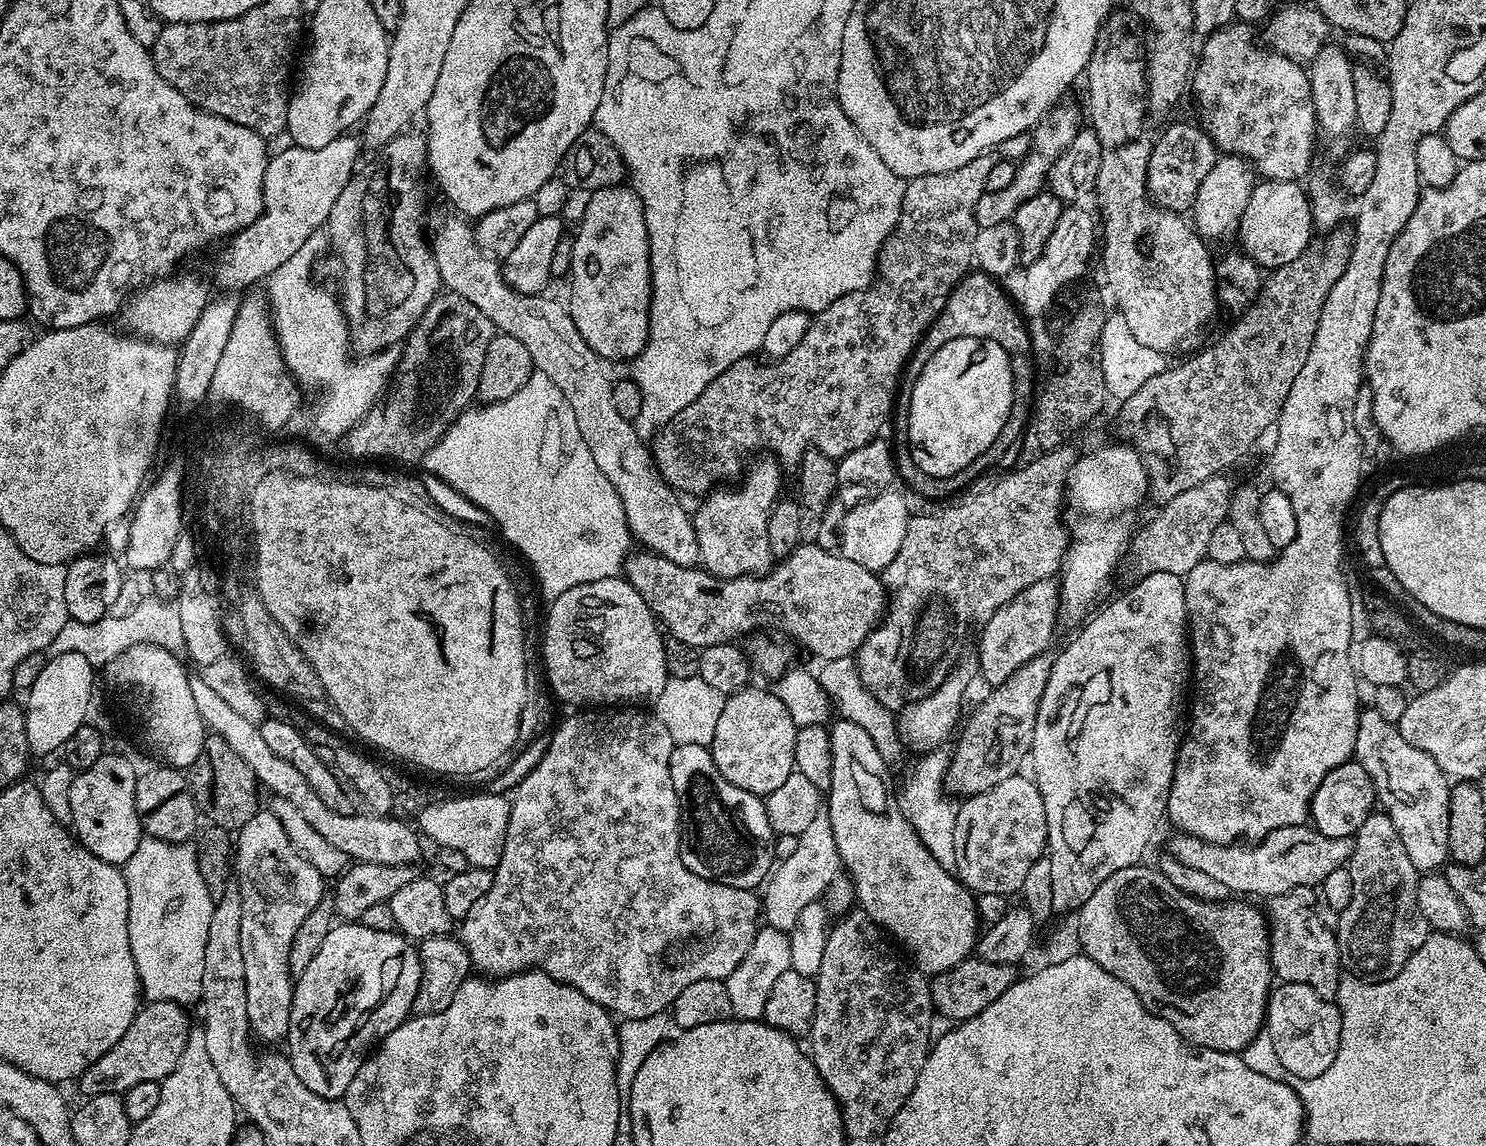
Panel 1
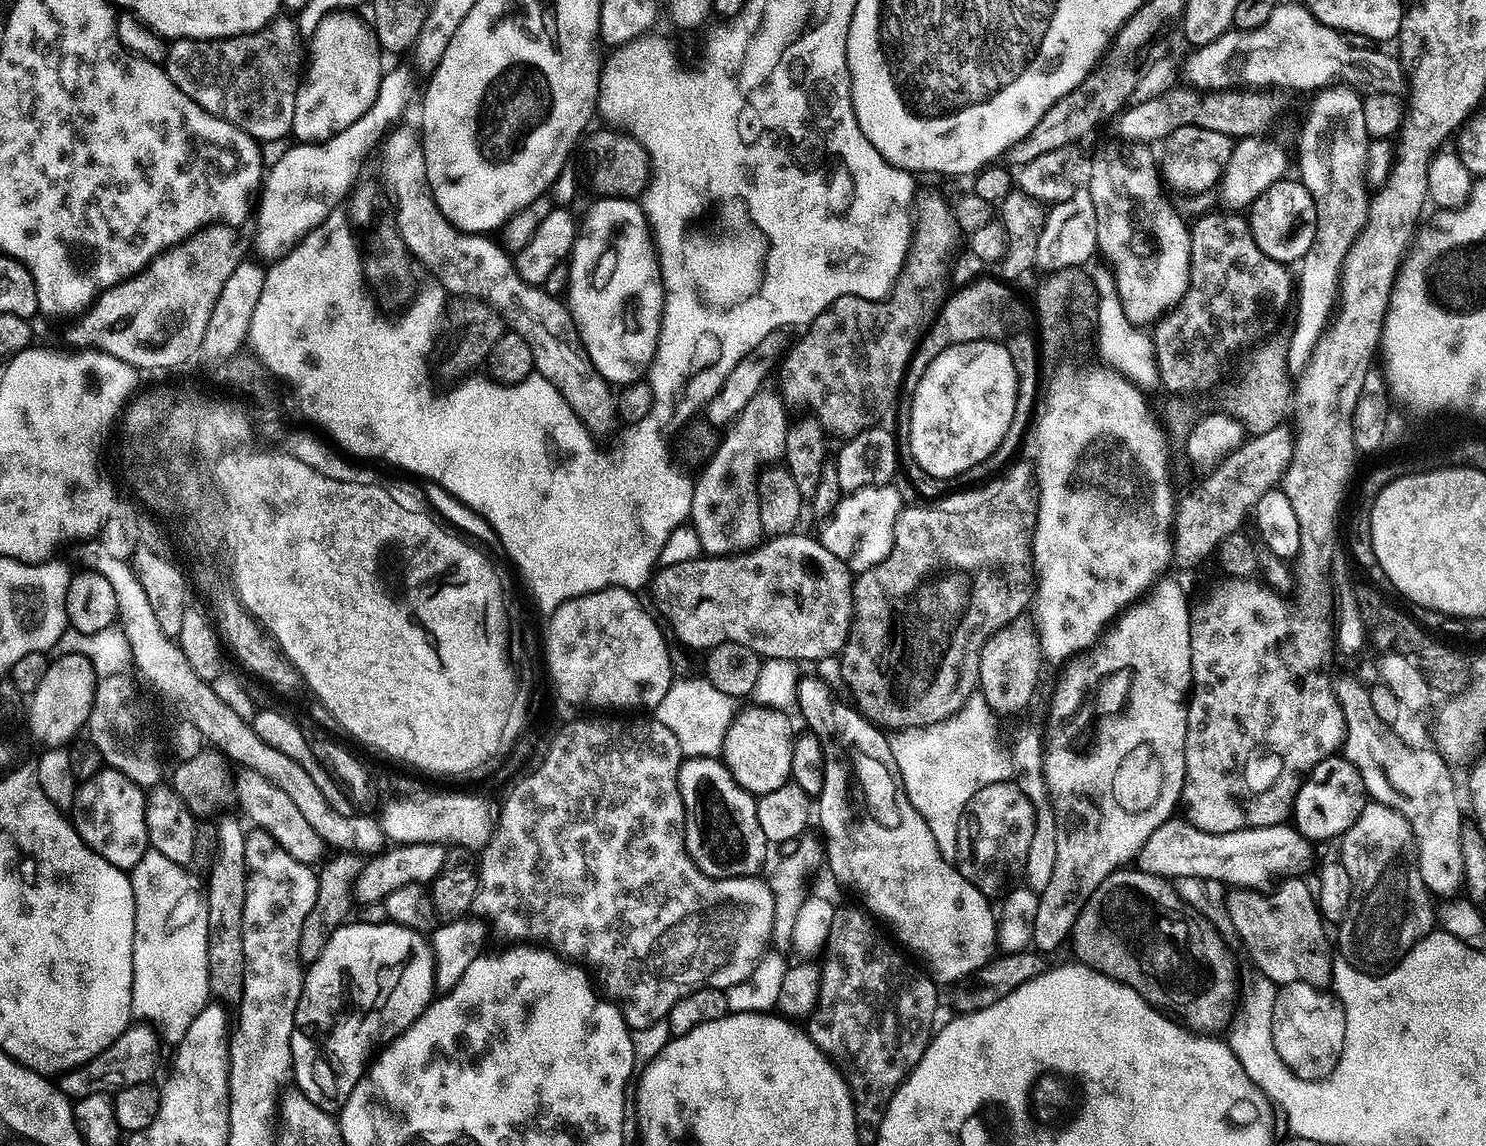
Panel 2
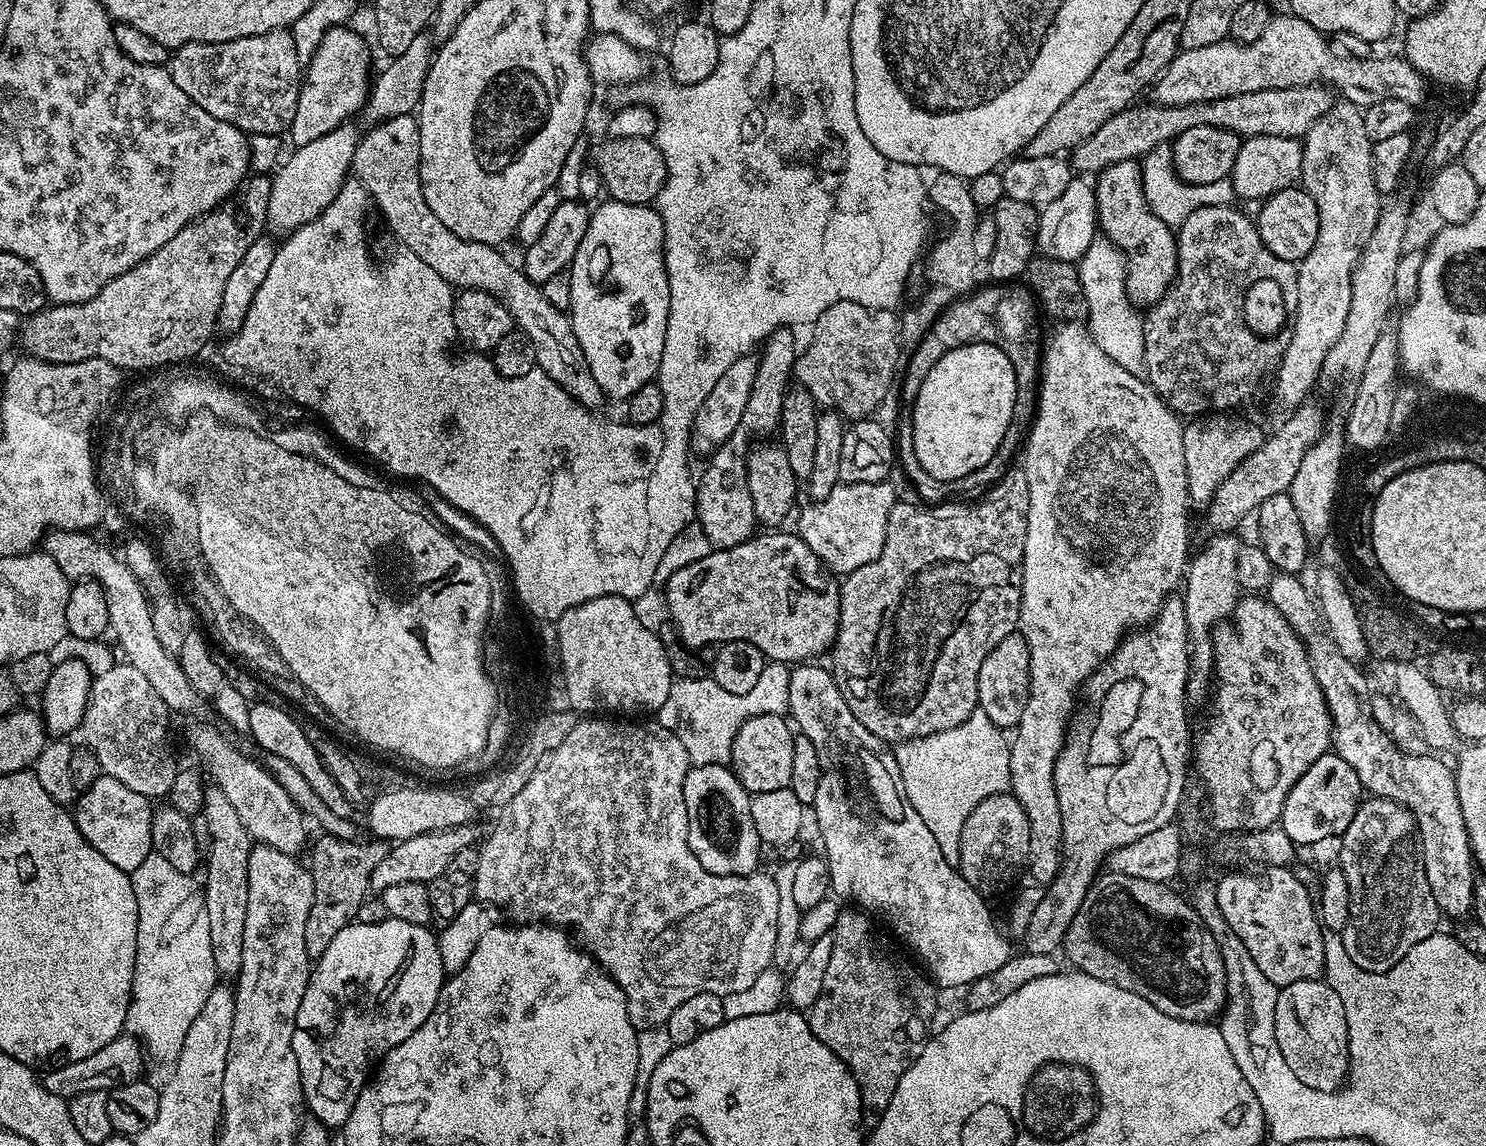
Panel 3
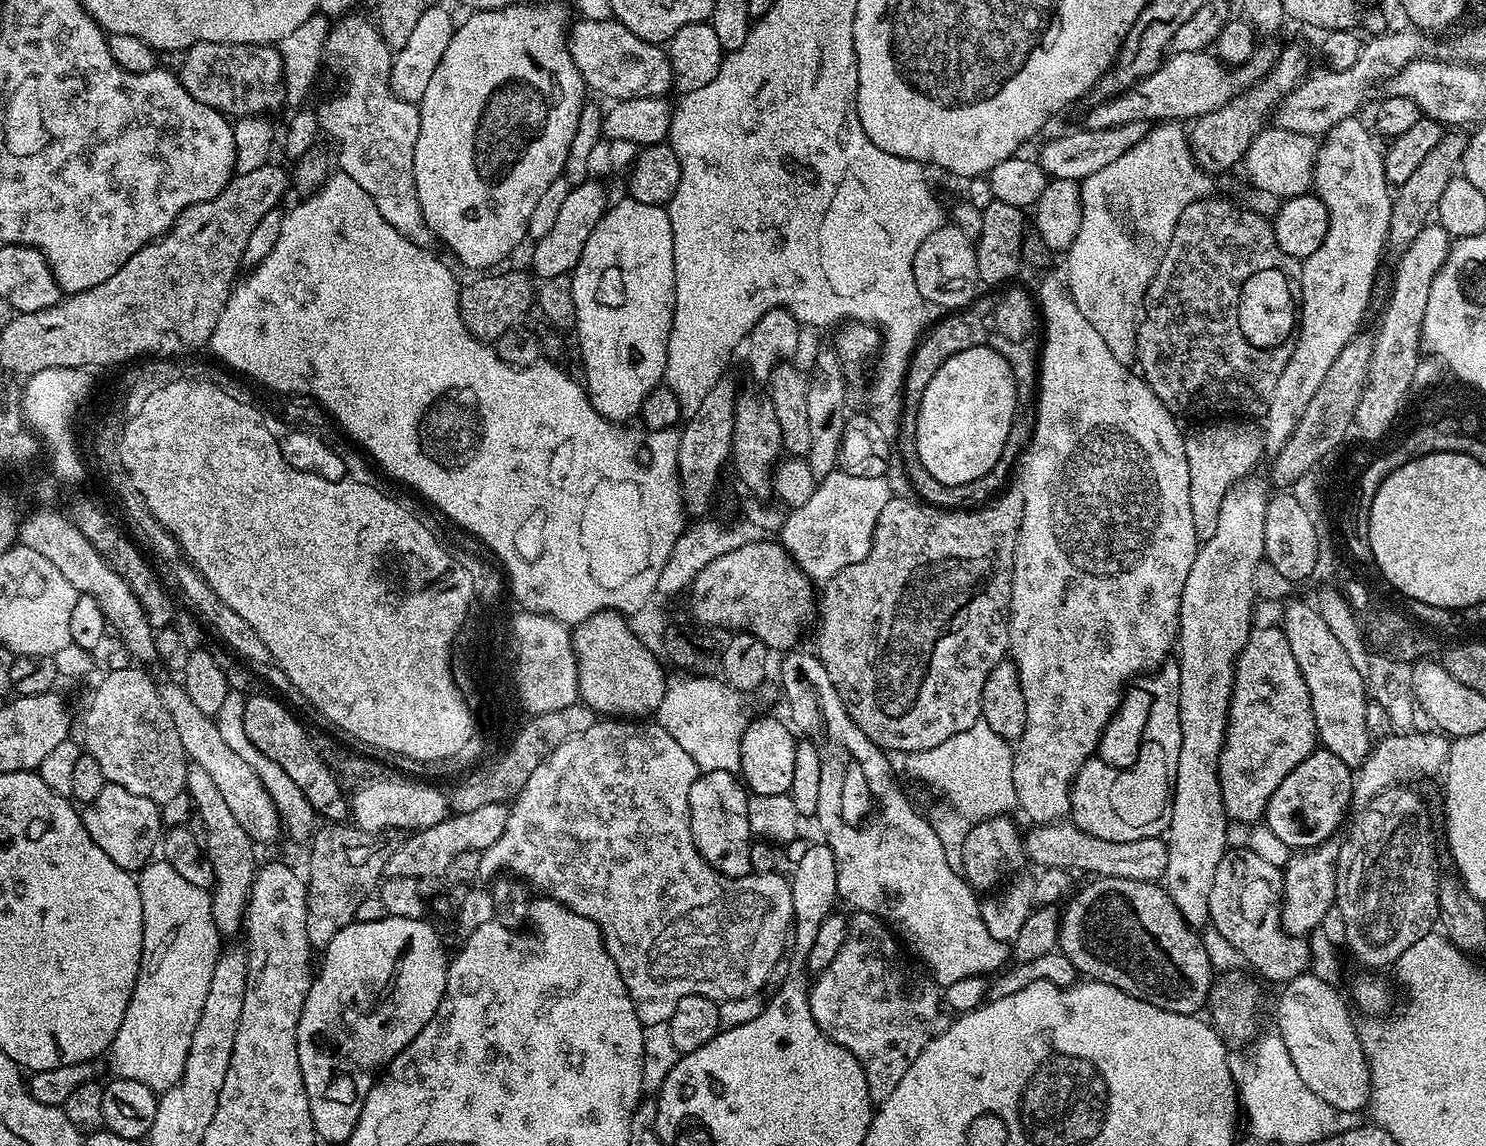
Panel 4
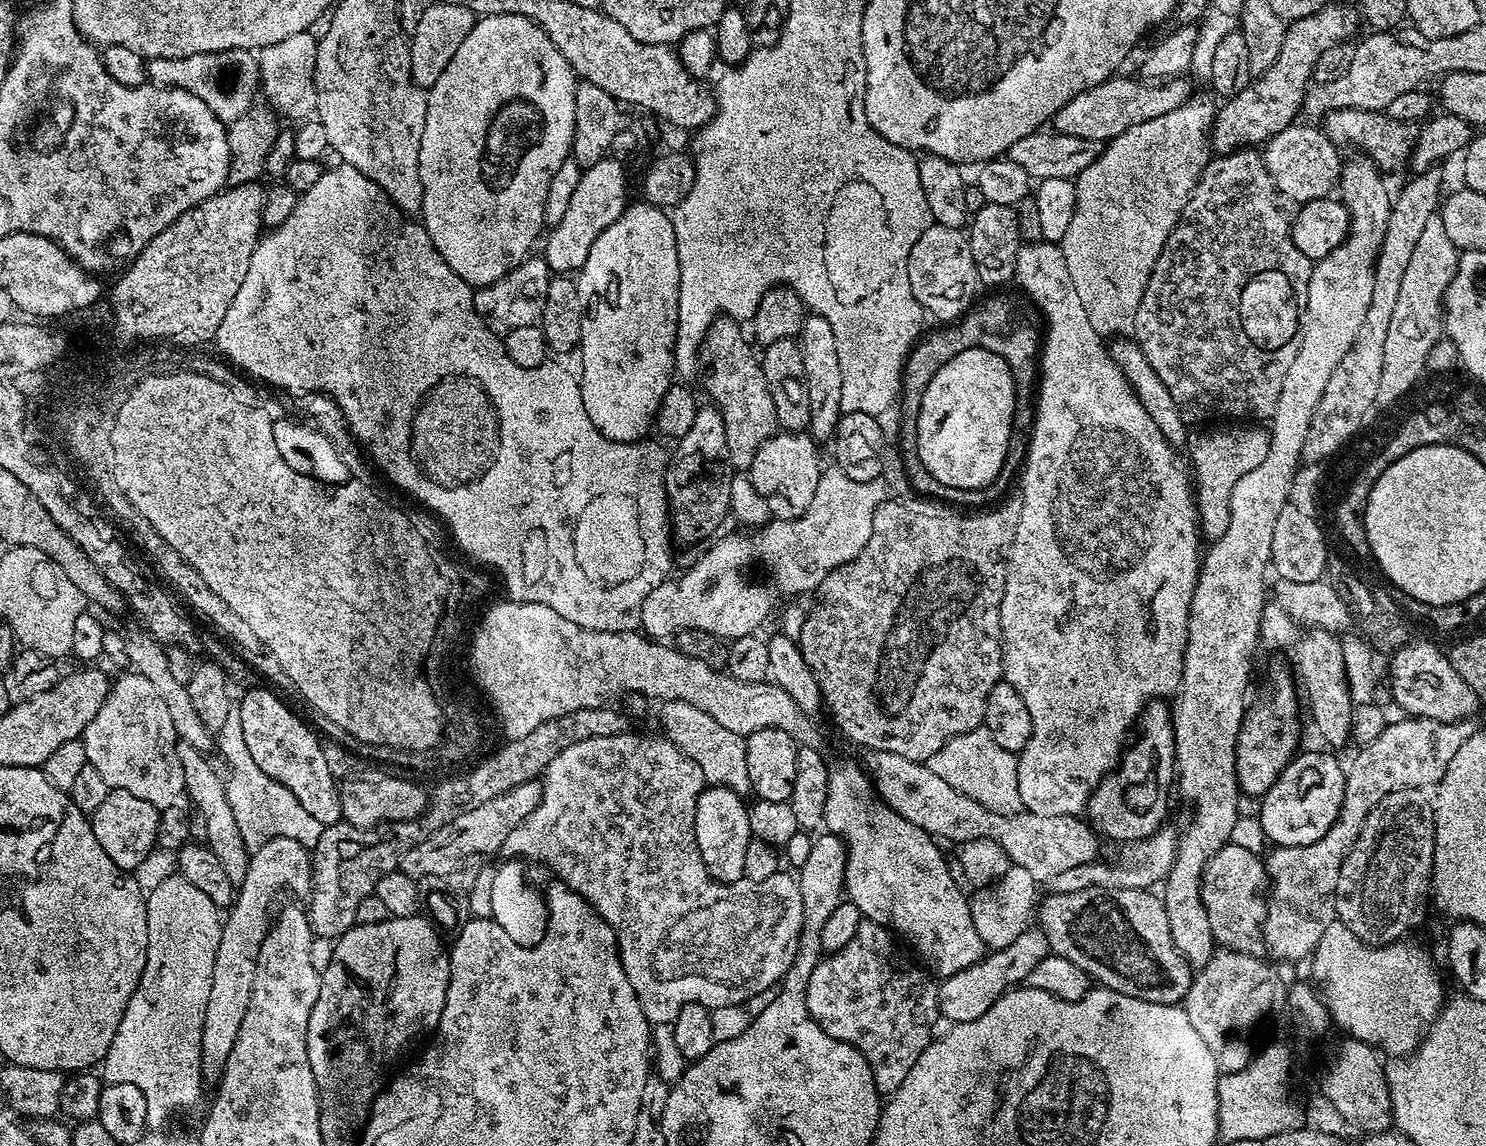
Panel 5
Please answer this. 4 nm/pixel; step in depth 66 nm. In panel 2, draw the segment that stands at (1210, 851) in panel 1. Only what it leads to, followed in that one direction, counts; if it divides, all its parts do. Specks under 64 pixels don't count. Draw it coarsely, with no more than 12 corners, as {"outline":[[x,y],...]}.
{"outline":[[1162,822],[1134,864],[1264,890],[1303,877],[1310,840],[1286,822],[1214,834]]}

